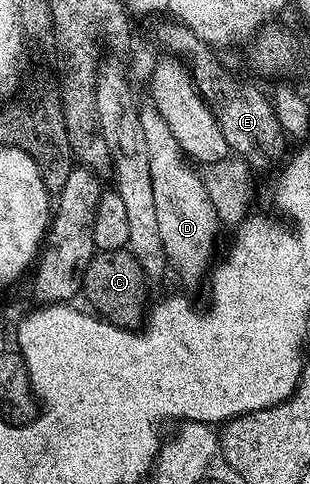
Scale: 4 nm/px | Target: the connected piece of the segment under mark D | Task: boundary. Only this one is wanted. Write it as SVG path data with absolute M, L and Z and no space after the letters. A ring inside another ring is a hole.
M152 103L142 104L139 116L143 123L143 136L147 138L147 151L151 151L151 188L155 194L155 211L165 260L187 284L193 285L201 276L204 278L214 264L213 248L217 245L219 218L204 176L193 170L194 162L181 149L167 125L167 119L159 115Z

